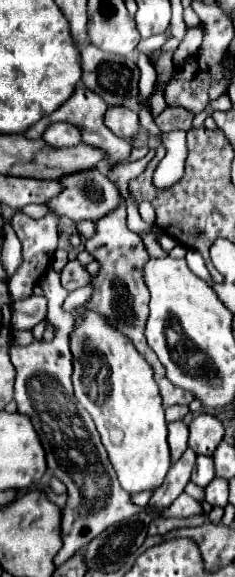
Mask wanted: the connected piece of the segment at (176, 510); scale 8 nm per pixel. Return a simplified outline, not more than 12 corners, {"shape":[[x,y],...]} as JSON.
{"shape":[[186,493],[152,517],[190,517],[202,513],[200,505]]}

